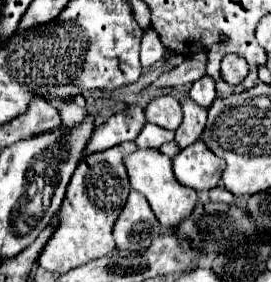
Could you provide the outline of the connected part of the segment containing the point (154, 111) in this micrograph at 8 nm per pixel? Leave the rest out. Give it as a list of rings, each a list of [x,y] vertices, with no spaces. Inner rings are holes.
[[[163,94],[163,96],[157,96],[155,100],[151,100],[145,108],[145,116],[147,116],[147,122],[157,124],[167,130],[177,130],[183,120],[181,104],[177,102],[177,98],[169,96],[169,94]]]

